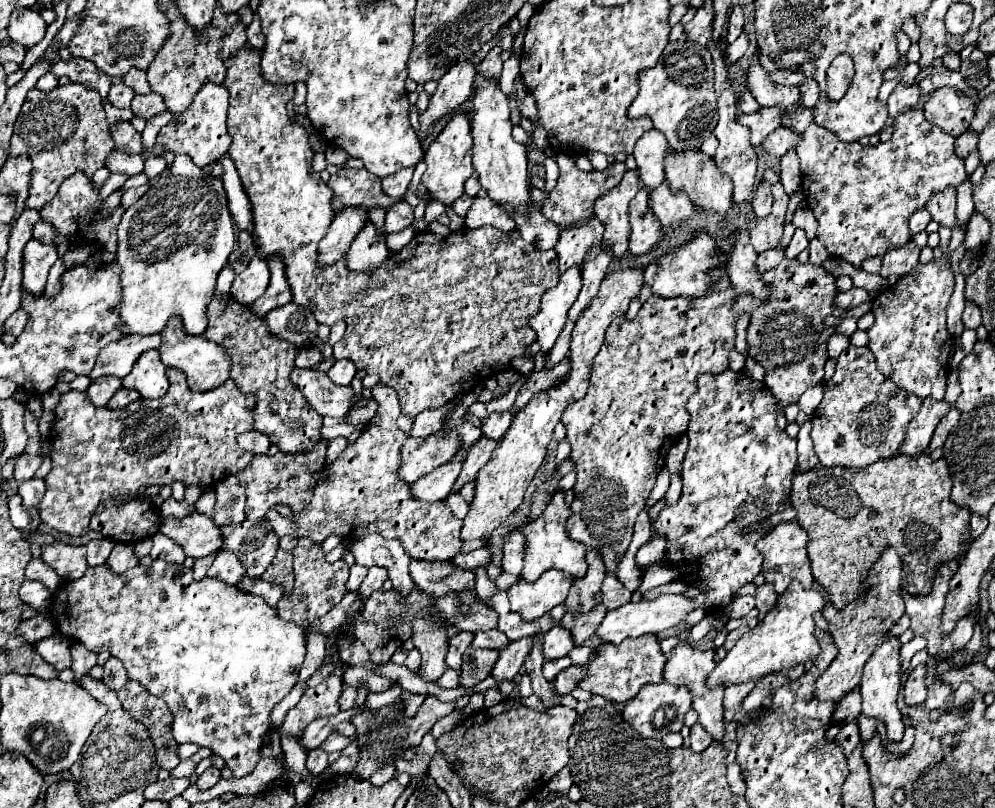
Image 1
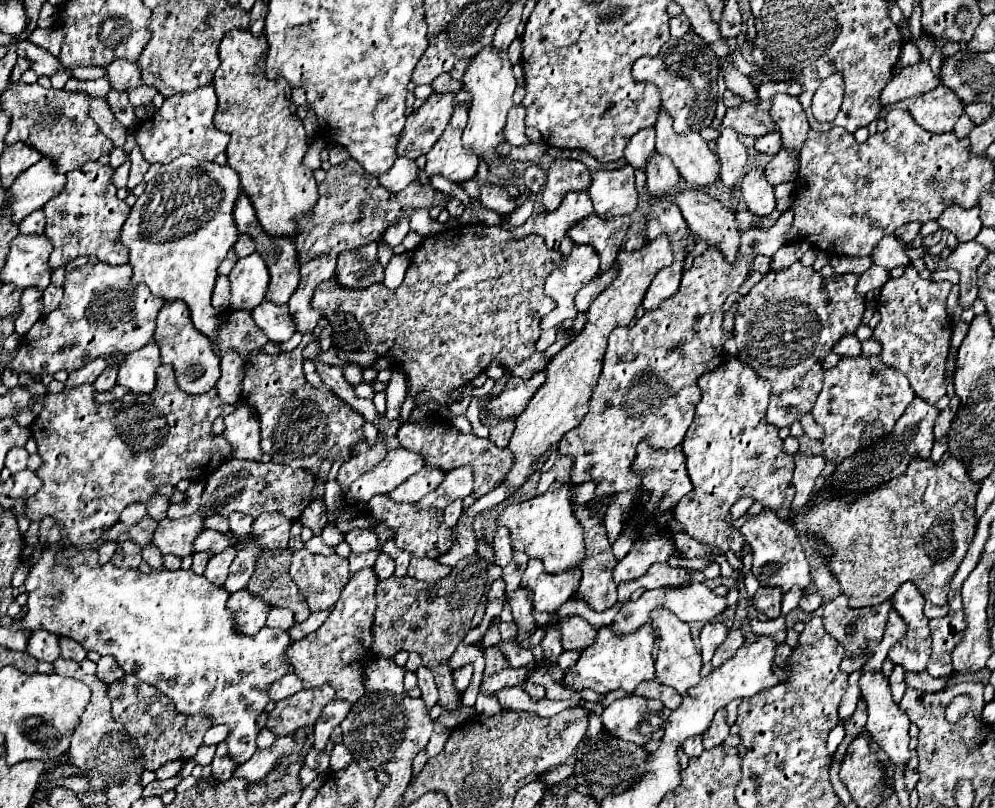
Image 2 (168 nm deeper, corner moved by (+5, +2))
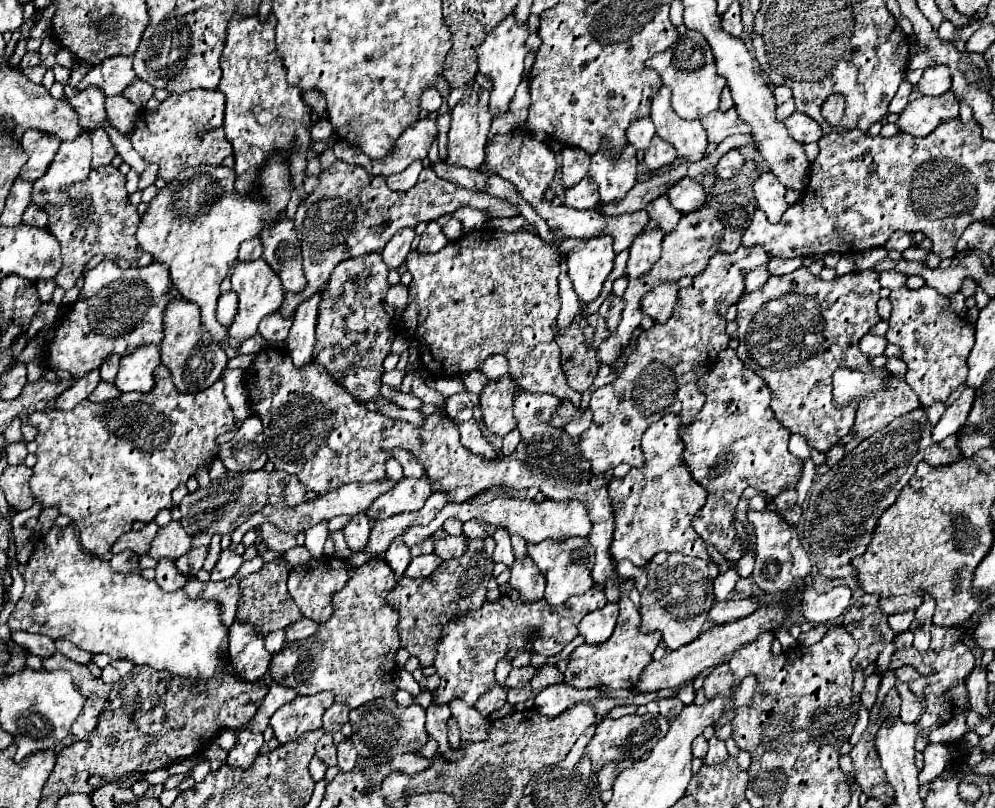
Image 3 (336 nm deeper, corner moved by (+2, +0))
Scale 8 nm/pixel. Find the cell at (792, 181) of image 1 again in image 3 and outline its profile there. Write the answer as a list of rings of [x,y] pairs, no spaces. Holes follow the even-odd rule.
[[[794,112],[790,118],[784,120],[790,136],[800,142],[800,144],[808,144],[808,142],[818,142],[818,138],[822,136],[820,124],[816,120],[812,120],[810,116],[802,114],[802,112]]]

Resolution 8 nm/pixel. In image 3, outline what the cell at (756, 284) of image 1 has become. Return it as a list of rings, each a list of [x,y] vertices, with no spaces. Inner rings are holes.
[[[684,178],[678,184],[674,184],[666,196],[670,198],[672,206],[676,210],[680,210],[682,214],[704,210],[712,198],[710,194],[704,192],[704,188],[698,182],[690,180],[690,178]]]

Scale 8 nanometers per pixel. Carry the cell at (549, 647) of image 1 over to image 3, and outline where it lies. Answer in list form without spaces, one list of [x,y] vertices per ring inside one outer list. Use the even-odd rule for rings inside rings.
[[[608,602],[604,608],[594,610],[582,618],[578,624],[578,634],[588,642],[588,644],[602,644],[610,638],[614,626],[616,626],[616,616],[618,616],[618,604]]]

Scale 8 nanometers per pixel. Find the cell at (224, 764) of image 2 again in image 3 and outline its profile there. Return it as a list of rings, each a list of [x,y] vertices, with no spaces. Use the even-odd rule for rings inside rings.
[[[250,730],[240,732],[234,748],[228,752],[226,764],[230,768],[240,768],[240,770],[250,768],[252,762],[256,760],[256,756],[258,756],[262,744],[264,744],[264,740],[262,740],[260,732],[250,732]]]

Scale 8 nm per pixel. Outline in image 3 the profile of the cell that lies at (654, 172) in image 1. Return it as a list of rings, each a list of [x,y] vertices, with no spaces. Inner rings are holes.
[[[642,118],[642,120],[634,122],[634,126],[628,128],[626,138],[638,152],[646,152],[648,146],[650,146],[650,140],[654,138],[654,124],[652,124],[652,120],[650,118]]]

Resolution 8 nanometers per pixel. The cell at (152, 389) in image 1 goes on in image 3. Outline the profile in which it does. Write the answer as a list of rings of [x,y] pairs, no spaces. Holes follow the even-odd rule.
[[[140,346],[120,360],[116,386],[122,392],[150,392],[154,388],[154,368],[160,364],[158,346]]]

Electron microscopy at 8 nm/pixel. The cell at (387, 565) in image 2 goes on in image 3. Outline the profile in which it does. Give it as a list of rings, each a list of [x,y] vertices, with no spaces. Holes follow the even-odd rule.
[[[394,540],[384,554],[384,560],[394,570],[396,576],[402,576],[410,564],[410,550],[406,548],[406,544],[402,540]]]

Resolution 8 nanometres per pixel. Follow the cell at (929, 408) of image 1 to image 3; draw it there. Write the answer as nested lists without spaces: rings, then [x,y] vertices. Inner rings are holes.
[[[916,408],[890,422],[886,430],[872,434],[850,450],[834,468],[822,474],[808,498],[808,510],[802,528],[802,546],[826,578],[854,578],[850,560],[864,554],[872,530],[882,512],[894,504],[900,490],[916,472],[918,462],[930,466],[950,464],[962,458],[959,449],[942,450],[930,436],[932,424],[926,410]]]

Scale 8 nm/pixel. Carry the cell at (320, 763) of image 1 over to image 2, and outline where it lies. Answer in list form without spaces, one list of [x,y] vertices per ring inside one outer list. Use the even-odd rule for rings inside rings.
[[[335,698],[323,708],[323,712],[321,712],[321,716],[319,716],[319,720],[317,720],[315,728],[313,728],[313,746],[317,750],[325,750],[325,744],[327,744],[333,728],[339,726],[345,720],[351,706],[353,706],[351,702]]]

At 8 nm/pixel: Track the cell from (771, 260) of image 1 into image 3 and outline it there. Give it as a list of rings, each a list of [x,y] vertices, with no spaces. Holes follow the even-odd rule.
[[[758,266],[756,270],[752,270],[752,272],[746,276],[746,292],[756,290],[756,288],[762,288],[768,278],[770,278],[768,268],[766,268],[766,266]]]

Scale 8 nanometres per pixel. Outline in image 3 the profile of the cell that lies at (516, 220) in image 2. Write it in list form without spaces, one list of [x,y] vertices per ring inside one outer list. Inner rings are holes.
[[[468,206],[458,208],[452,216],[462,222],[462,226],[464,226],[466,232],[470,232],[470,230],[480,230],[482,224],[490,218],[488,214],[482,214],[482,210],[474,210],[474,208],[468,208]]]

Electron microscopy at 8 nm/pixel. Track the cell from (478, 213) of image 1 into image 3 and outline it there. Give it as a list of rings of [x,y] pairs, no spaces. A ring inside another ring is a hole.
[[[588,176],[566,192],[566,206],[574,210],[594,210],[596,204],[598,204],[598,190]]]

